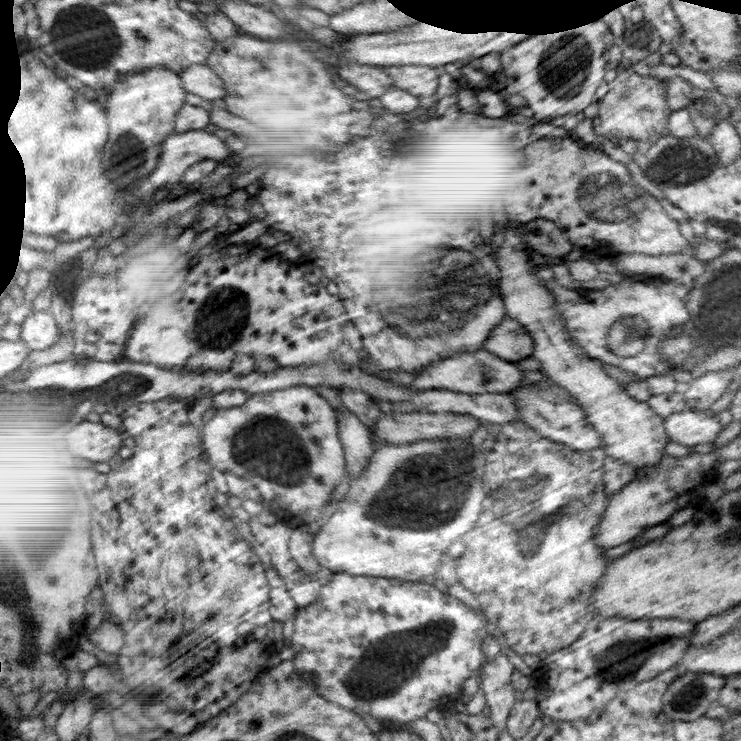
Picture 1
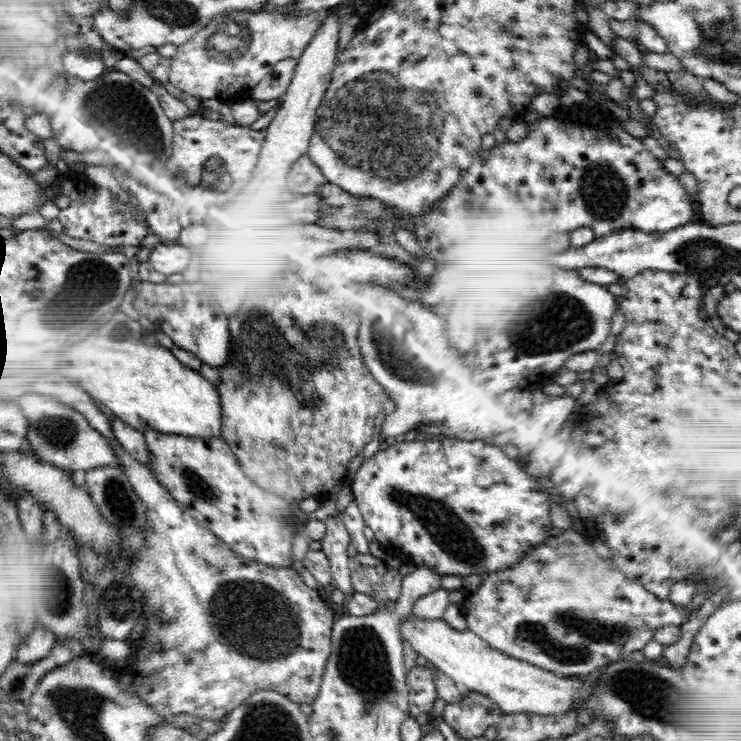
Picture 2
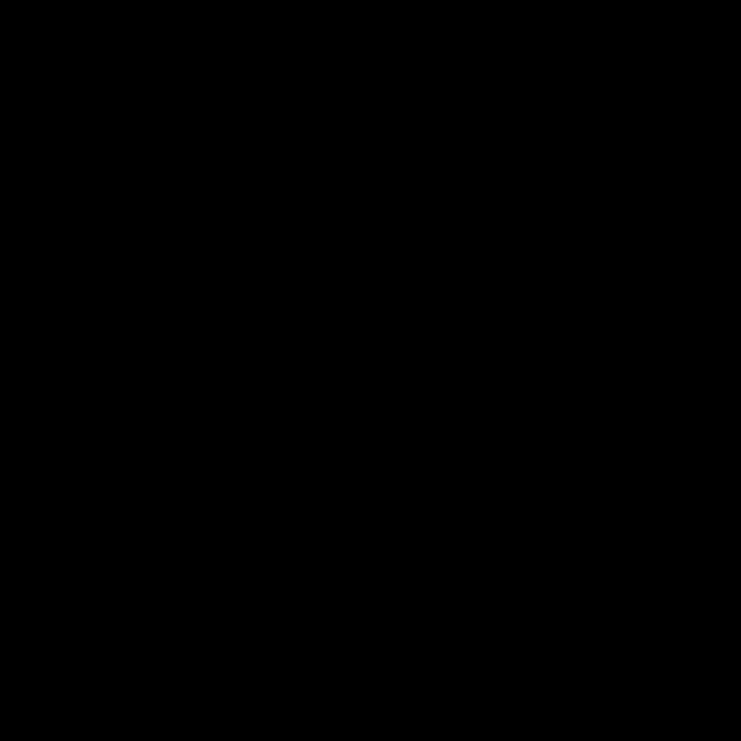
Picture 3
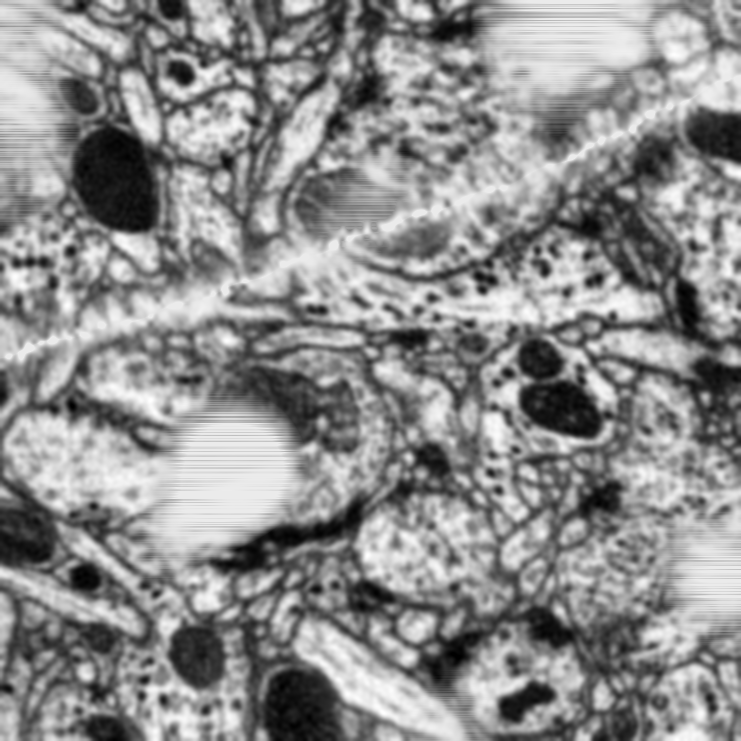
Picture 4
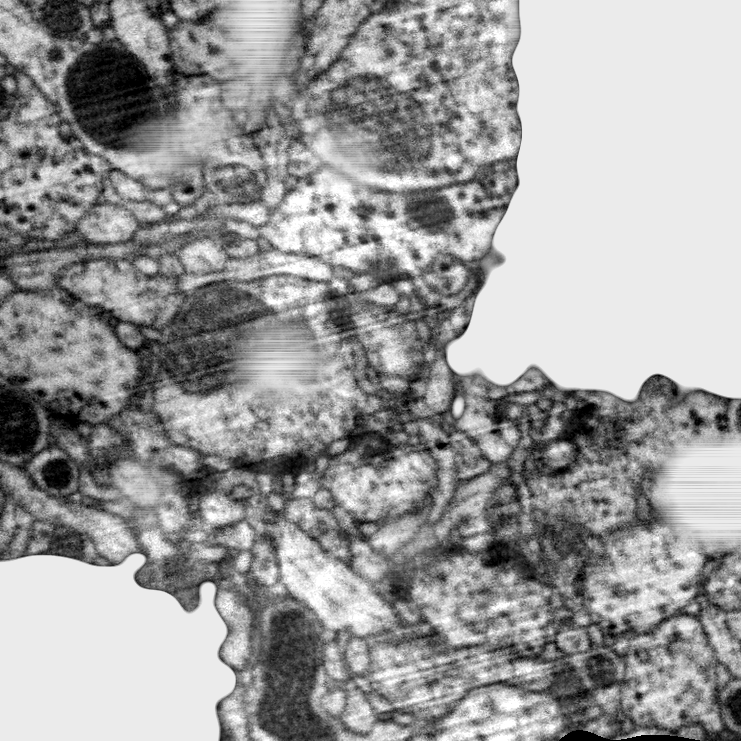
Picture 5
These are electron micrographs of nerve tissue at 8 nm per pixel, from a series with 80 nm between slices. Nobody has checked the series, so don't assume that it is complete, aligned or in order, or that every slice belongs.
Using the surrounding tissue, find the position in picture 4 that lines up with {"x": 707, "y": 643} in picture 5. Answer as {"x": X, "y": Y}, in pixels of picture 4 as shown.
{"x": 723, "y": 687}

